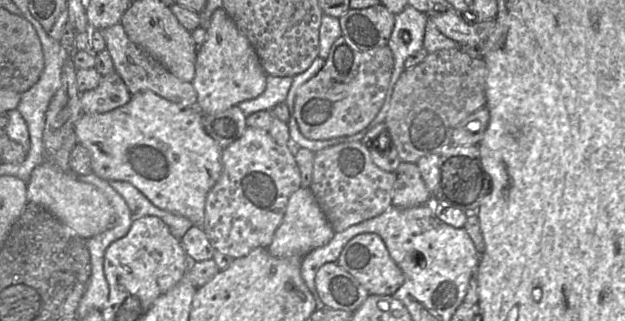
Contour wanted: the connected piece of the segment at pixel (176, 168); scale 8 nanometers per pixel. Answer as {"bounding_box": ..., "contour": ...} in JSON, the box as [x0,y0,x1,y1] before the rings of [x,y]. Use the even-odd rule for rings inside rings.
{"bounding_box":[75,91,222,227],"contour":[[[142,91],[132,94],[132,97],[125,105],[105,113],[83,113],[75,124],[75,135],[77,142],[84,146],[90,153],[92,173],[106,181],[127,181],[141,191],[155,206],[179,214],[189,219],[194,226],[202,227],[205,219],[205,201],[209,191],[218,181],[222,173],[222,148],[205,132],[202,126],[202,112],[197,106],[179,106],[152,91]]]}

